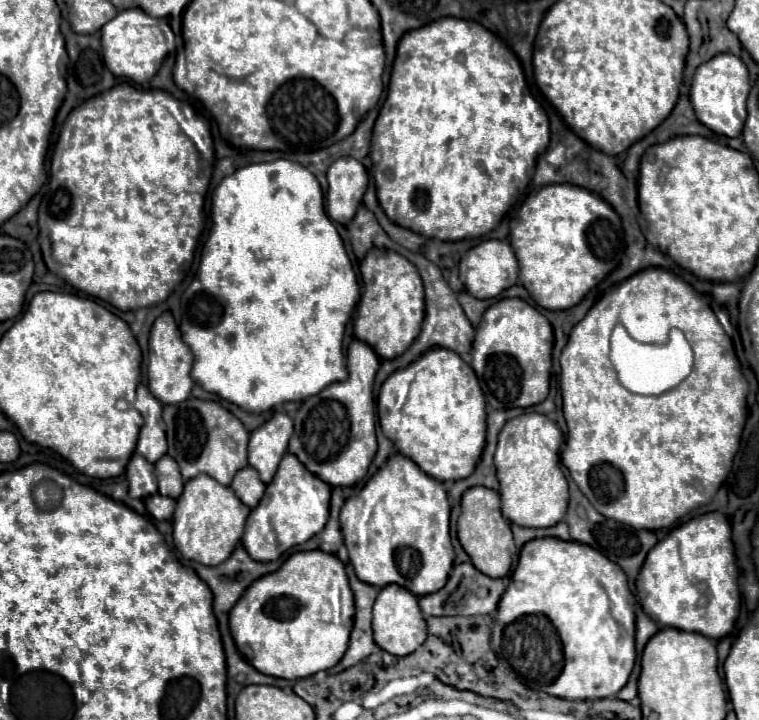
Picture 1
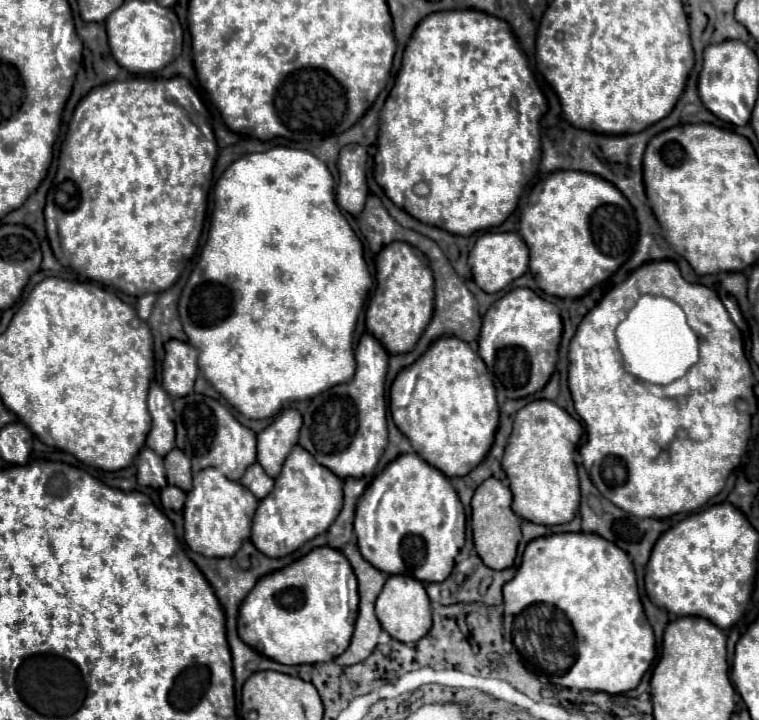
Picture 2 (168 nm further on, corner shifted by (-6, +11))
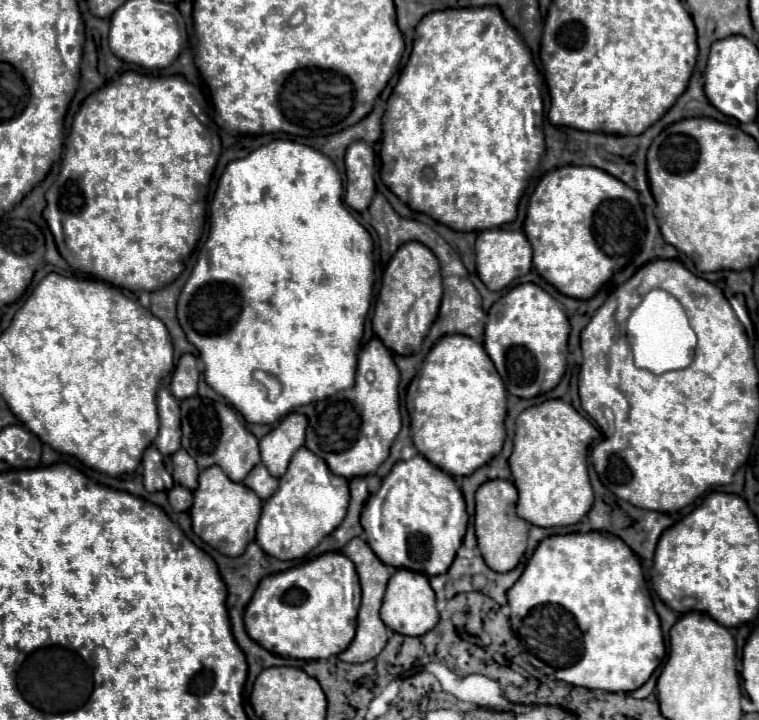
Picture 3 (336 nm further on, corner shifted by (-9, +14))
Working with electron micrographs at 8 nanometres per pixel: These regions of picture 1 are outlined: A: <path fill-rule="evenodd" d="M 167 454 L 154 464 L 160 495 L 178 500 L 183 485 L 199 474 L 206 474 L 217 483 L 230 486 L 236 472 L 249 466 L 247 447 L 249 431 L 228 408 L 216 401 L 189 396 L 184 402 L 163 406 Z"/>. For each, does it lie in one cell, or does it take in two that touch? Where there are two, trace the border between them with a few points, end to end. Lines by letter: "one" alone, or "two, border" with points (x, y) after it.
A: two, border (167, 454), (175, 461), (180, 476), (185, 481)

